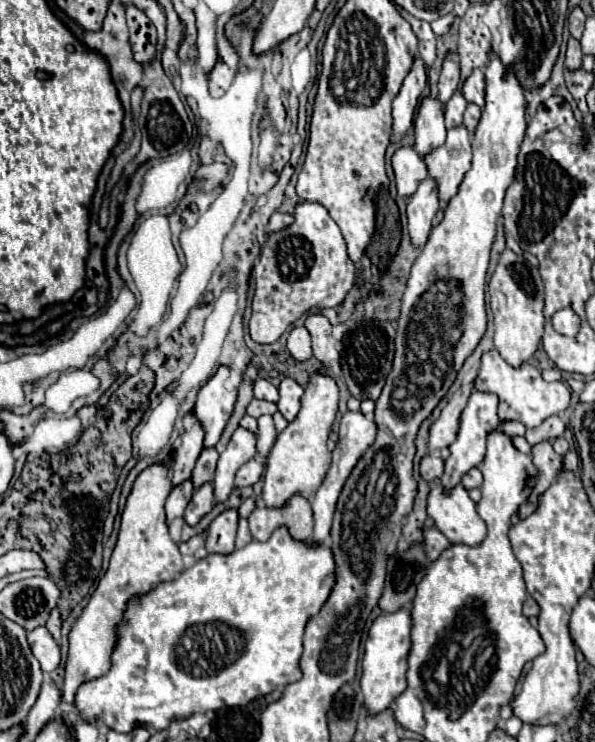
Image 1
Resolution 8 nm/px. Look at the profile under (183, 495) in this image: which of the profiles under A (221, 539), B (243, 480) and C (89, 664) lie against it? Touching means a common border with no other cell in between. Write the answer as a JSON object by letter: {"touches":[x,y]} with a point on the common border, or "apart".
{"A":"apart","B":"apart","C":{"touches":[164,506]}}

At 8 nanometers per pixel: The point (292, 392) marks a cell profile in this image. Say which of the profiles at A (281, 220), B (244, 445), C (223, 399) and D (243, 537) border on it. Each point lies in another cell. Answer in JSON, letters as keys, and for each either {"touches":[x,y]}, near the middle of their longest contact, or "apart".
{"A":"apart","B":"apart","C":"apart","D":"apart"}

